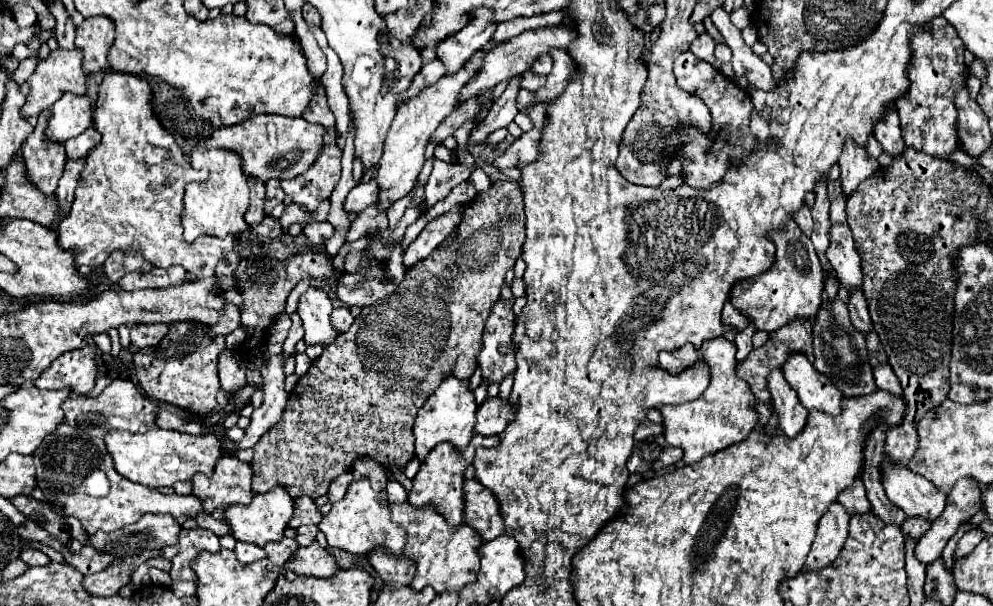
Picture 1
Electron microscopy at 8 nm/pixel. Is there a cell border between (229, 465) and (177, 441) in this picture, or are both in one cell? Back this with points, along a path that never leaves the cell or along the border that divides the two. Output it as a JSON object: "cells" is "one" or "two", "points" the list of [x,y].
{"cells":"two","points":[[192,481],[197,473],[211,476],[214,473],[218,460],[221,460],[222,456],[225,455]]}

